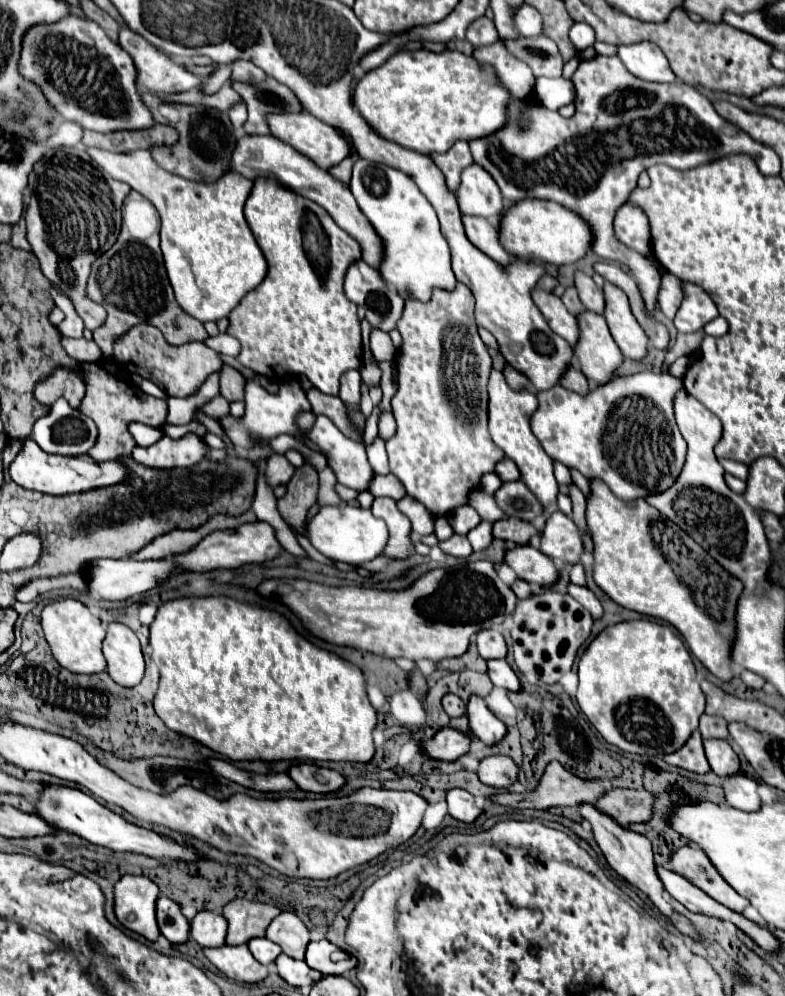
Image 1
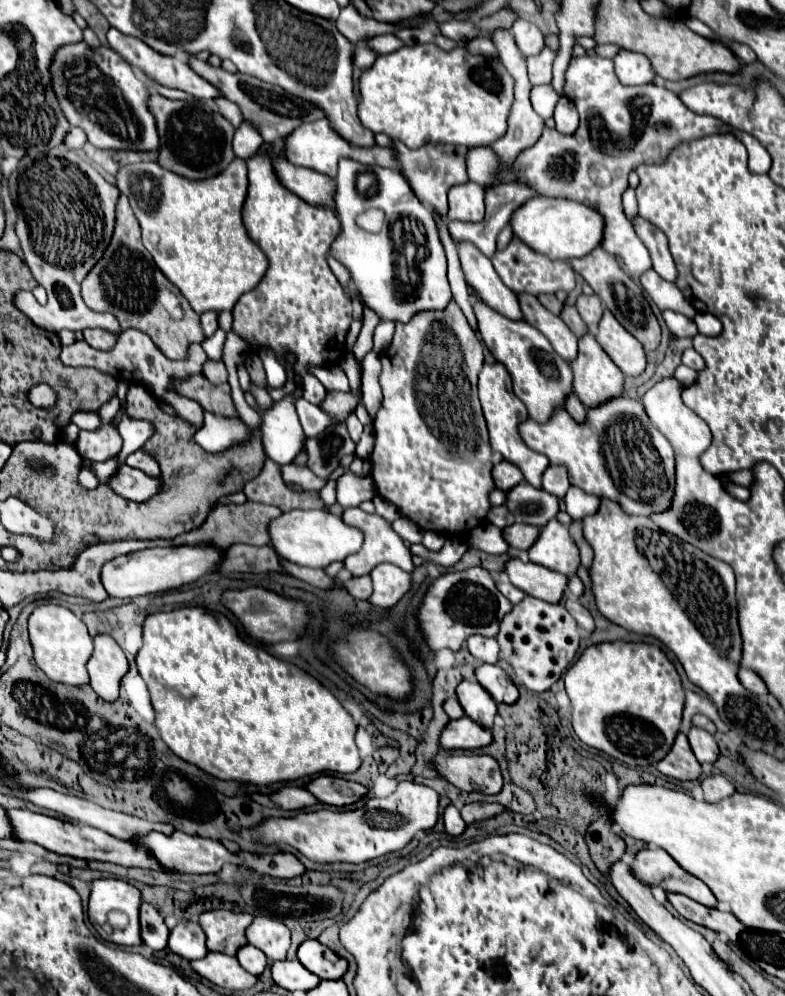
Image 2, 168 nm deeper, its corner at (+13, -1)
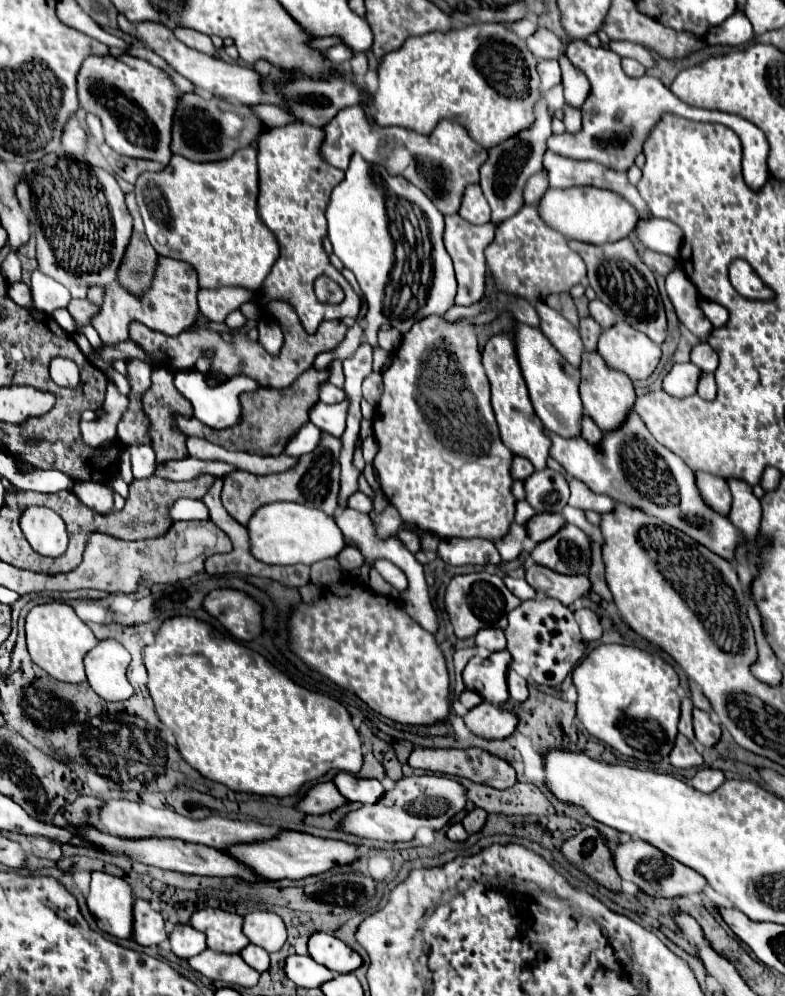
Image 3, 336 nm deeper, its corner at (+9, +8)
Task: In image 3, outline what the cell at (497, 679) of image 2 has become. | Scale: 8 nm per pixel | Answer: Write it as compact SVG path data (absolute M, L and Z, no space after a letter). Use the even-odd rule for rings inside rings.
M508 670L508 678L506 678L506 682L508 682L508 692L510 692L510 698L512 700L516 700L516 702L524 702L526 698L528 698L528 688L526 688L526 680L520 676L520 674L516 674L516 670Z

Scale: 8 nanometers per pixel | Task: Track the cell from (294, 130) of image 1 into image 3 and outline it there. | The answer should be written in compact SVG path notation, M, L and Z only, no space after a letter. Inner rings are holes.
M352 106L340 110L322 130L324 142L320 144L320 156L330 166L346 170L350 156L360 152L364 160L386 166L390 174L400 174L426 192L442 214L458 212L464 188L478 182L478 168L488 158L488 152L476 144L460 124L450 120L442 120L432 134L422 136L406 128L380 128L378 124L368 124L362 108Z

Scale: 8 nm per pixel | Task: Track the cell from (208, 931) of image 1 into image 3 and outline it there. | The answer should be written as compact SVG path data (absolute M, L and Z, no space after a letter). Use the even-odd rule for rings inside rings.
M176 924L170 932L170 946L178 958L192 958L206 950L204 932L192 928L190 924Z

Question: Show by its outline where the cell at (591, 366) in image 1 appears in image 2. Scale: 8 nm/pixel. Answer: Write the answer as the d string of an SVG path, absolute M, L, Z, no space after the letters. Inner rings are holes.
M584 335L578 343L578 359L570 363L574 371L574 395L592 409L624 393L622 371L600 351L594 335Z

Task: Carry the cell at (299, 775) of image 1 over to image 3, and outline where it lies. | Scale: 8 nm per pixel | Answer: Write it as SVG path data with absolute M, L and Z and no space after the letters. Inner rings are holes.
M338 772L332 782L340 790L340 794L350 802L374 804L382 796L382 784L378 780L366 780L348 772Z

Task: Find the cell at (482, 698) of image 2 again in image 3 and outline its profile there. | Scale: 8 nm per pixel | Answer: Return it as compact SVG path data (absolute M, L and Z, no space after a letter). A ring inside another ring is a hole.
M508 650L494 652L488 658L474 656L464 668L462 674L464 686L468 690L476 690L478 694L482 694L486 702L504 704L508 700L508 686L506 686L508 664L510 664Z

